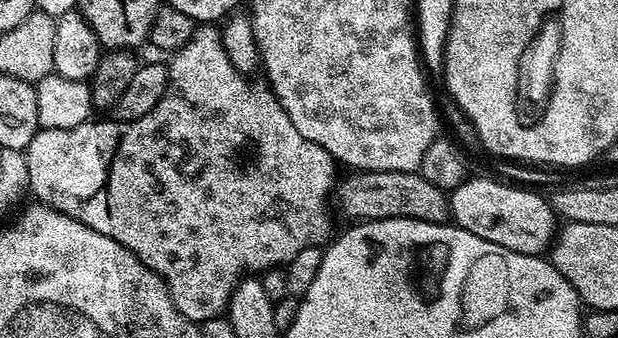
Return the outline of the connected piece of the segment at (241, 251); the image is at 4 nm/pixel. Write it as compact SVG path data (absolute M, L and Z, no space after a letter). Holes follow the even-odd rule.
M206 22L195 27L194 34L181 50L173 53L169 57L168 67L170 77L168 86L164 90L164 98L144 114L144 118L135 120L107 120L95 119L76 126L71 132L68 130L48 130L39 128L38 133L28 142L24 149L26 161L28 162L28 178L30 179L30 192L33 199L39 204L49 204L57 212L68 214L84 226L92 226L100 234L108 234L120 246L127 248L148 270L152 270L166 284L166 289L170 292L172 302L176 302L176 310L184 314L184 318L195 322L201 322L208 318L216 318L223 315L230 307L230 299L234 293L234 288L243 278L251 274L261 274L267 272L269 268L281 268L290 263L300 250L317 248L325 245L331 239L330 236L330 208L326 205L326 199L331 199L336 188L336 181L340 176L340 168L324 150L324 146L316 146L316 142L308 142L292 126L292 118L280 106L276 94L265 83L253 84L253 79L247 78L243 73L232 66L228 54L222 45L222 33L213 23ZM242 144L254 144L254 161L241 168L238 165L237 156L242 152Z

